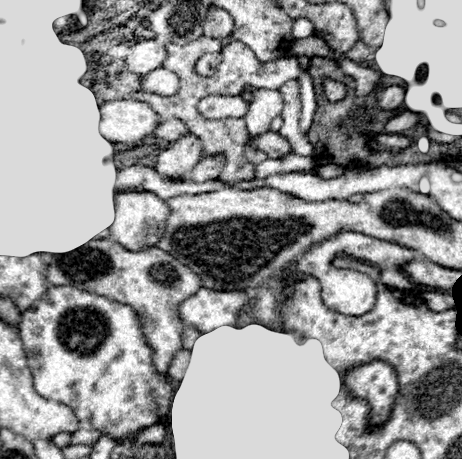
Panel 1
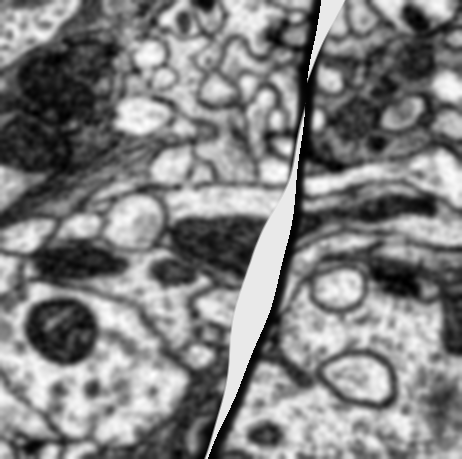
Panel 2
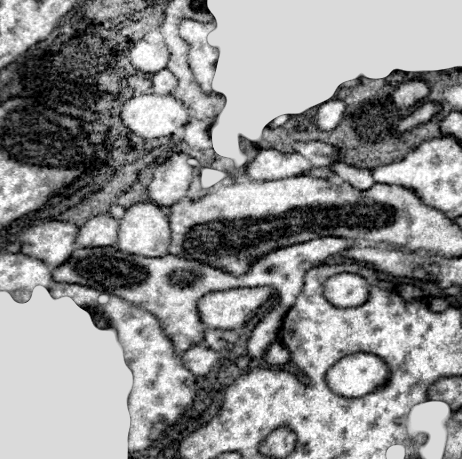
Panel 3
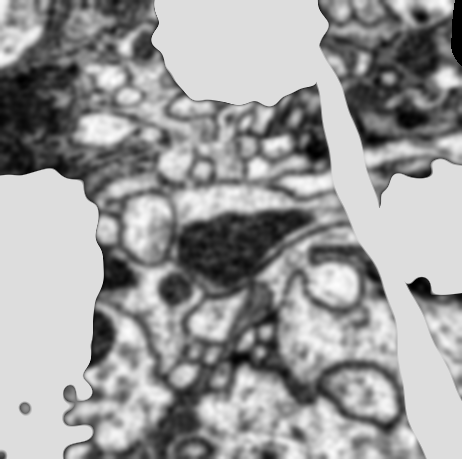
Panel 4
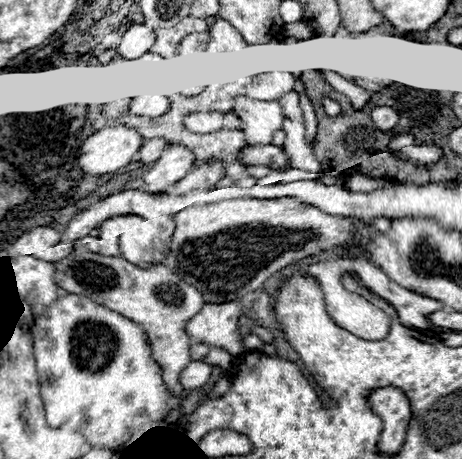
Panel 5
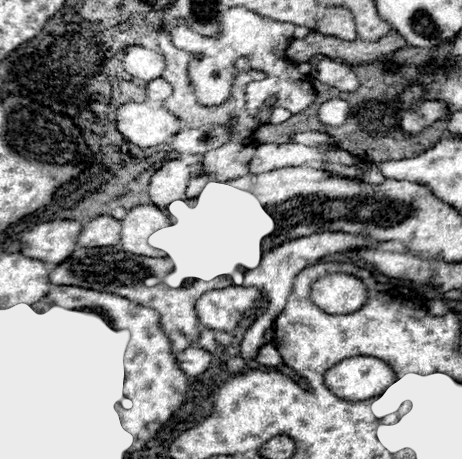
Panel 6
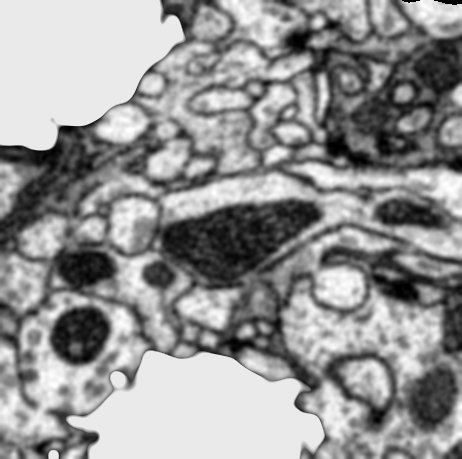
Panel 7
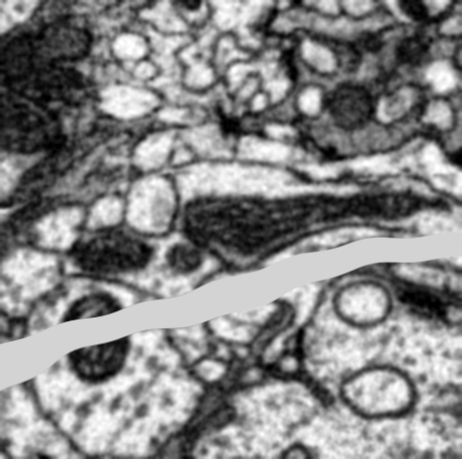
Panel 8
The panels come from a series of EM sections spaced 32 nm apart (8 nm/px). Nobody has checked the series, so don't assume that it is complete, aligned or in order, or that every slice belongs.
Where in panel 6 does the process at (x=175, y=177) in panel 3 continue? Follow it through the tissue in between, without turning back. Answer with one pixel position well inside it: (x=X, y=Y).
(x=169, y=185)

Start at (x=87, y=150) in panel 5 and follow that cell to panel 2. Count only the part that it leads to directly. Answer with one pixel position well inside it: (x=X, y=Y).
(x=140, y=116)

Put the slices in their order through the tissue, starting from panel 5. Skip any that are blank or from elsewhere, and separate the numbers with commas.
5, 1, 7, 4, 2, 8, 6, 3

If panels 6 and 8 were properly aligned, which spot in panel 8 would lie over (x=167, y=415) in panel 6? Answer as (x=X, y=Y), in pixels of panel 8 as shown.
(x=189, y=418)

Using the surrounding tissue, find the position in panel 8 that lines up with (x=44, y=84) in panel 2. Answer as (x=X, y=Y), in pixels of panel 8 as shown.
(x=21, y=65)

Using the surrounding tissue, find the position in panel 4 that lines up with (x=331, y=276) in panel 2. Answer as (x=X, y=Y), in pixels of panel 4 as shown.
(x=324, y=268)

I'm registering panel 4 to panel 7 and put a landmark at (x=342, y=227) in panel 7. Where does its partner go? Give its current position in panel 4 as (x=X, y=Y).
(x=327, y=228)

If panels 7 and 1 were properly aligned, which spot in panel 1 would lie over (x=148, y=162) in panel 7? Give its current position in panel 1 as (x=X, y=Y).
(x=159, y=161)

